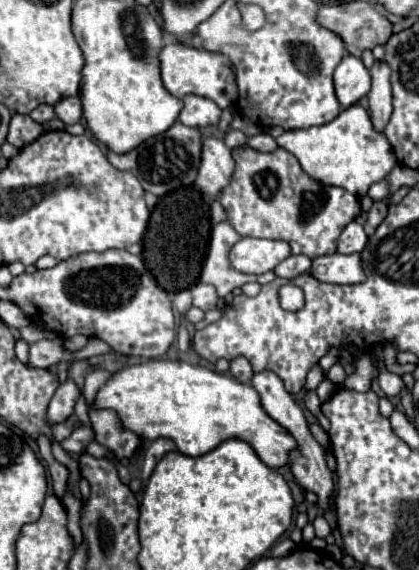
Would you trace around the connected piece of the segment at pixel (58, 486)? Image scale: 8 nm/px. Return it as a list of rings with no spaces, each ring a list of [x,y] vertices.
[[[43,454],[43,456],[45,456],[45,462],[49,466],[49,474],[51,474],[51,482],[53,482],[53,492],[61,499],[67,487],[67,470],[61,464],[57,464],[51,454]]]

